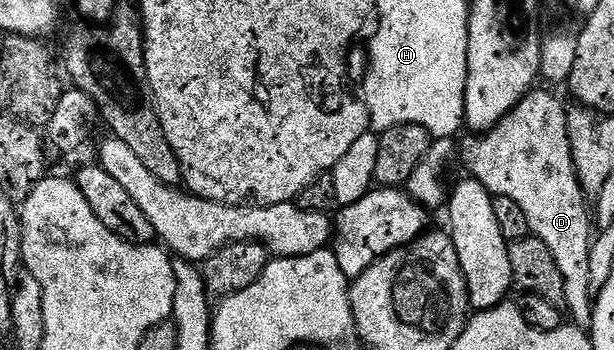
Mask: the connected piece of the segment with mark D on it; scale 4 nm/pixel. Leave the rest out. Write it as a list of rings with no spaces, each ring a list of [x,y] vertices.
[[[534,90],[506,114],[491,131],[484,134],[466,135],[466,140],[459,144],[459,160],[465,163],[465,168],[472,179],[484,186],[492,197],[502,196],[511,198],[523,210],[529,223],[532,235],[551,250],[551,258],[555,258],[555,266],[559,266],[559,274],[563,274],[563,294],[565,295],[564,307],[574,325],[586,330],[593,327],[593,305],[595,293],[591,290],[591,232],[589,236],[589,224],[591,228],[591,208],[587,203],[585,191],[577,181],[575,162],[571,154],[571,142],[567,122],[569,112],[549,92]]]

